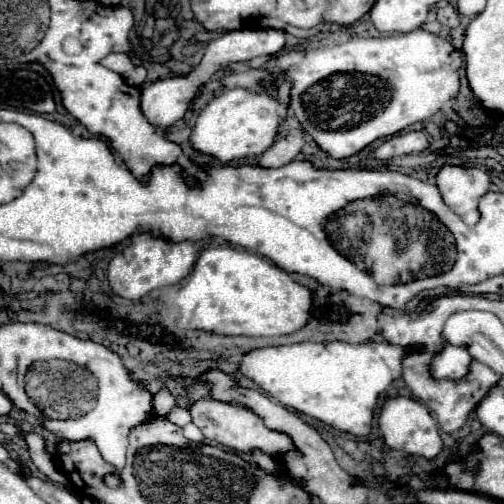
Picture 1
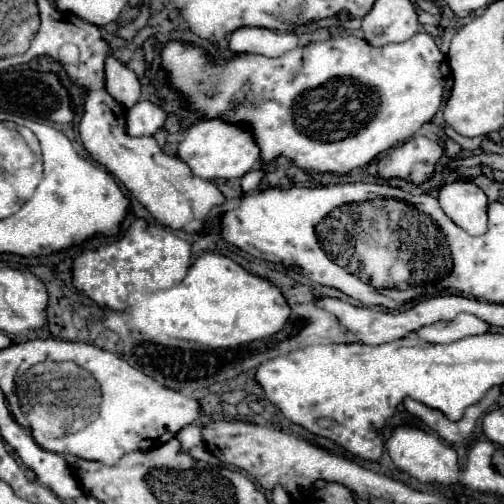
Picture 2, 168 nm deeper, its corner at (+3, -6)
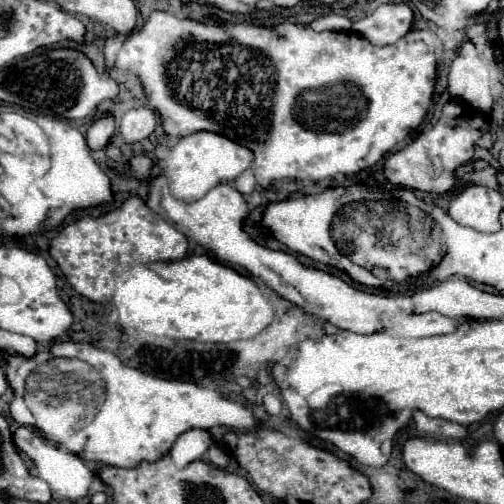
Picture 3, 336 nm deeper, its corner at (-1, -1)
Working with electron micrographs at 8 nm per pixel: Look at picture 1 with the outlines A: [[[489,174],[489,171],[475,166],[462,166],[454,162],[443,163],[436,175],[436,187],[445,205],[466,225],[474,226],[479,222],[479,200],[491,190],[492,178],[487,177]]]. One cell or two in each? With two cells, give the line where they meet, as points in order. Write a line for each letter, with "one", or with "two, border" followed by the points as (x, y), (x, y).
A: one

